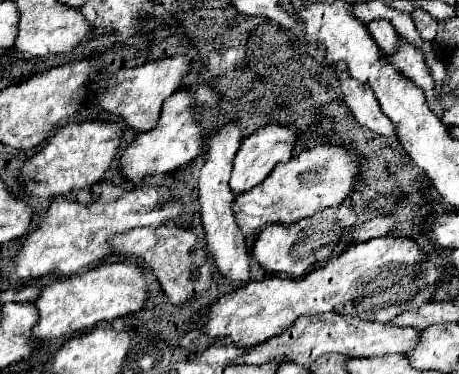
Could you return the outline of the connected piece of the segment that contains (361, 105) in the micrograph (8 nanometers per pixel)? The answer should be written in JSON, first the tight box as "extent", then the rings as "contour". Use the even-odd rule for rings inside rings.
{"extent":[335,63,395,137],"contour":[[[343,63],[337,65],[335,73],[337,73],[337,79],[341,81],[343,101],[347,103],[347,107],[351,109],[355,119],[363,127],[367,127],[367,129],[371,129],[371,131],[375,131],[375,133],[379,133],[383,137],[393,137],[395,135],[393,123],[381,111],[381,107],[377,103],[377,97],[373,95],[371,87],[365,85],[365,83],[353,81],[353,77],[349,75],[349,71],[347,71],[347,67]]]}

